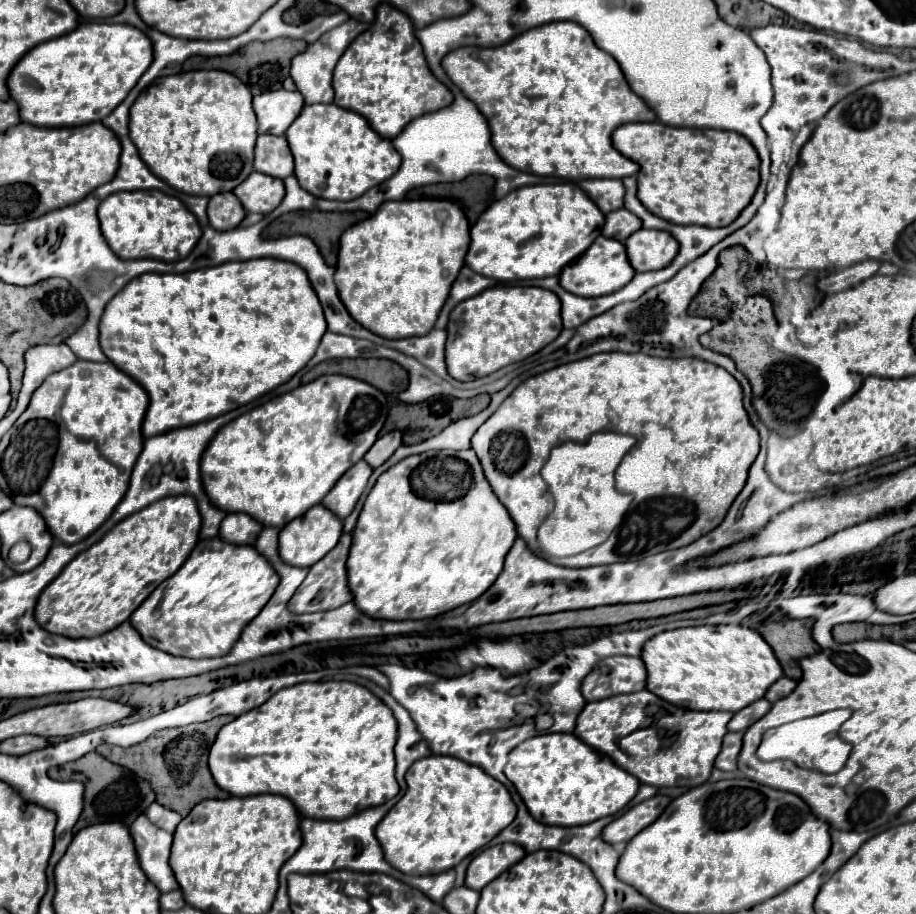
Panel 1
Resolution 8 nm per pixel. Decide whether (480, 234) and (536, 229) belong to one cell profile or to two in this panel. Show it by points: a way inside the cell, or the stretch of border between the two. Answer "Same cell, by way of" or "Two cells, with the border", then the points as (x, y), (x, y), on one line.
Same cell, by way of (497, 233)

